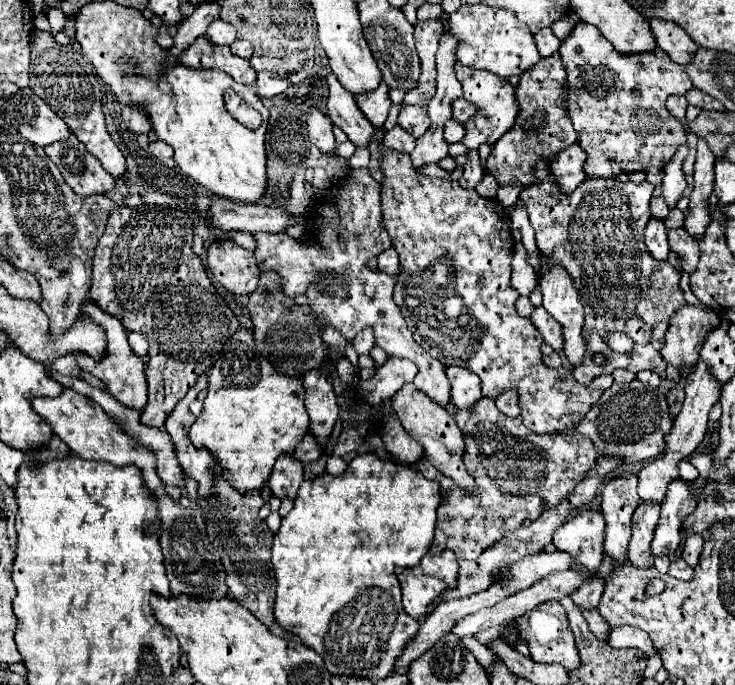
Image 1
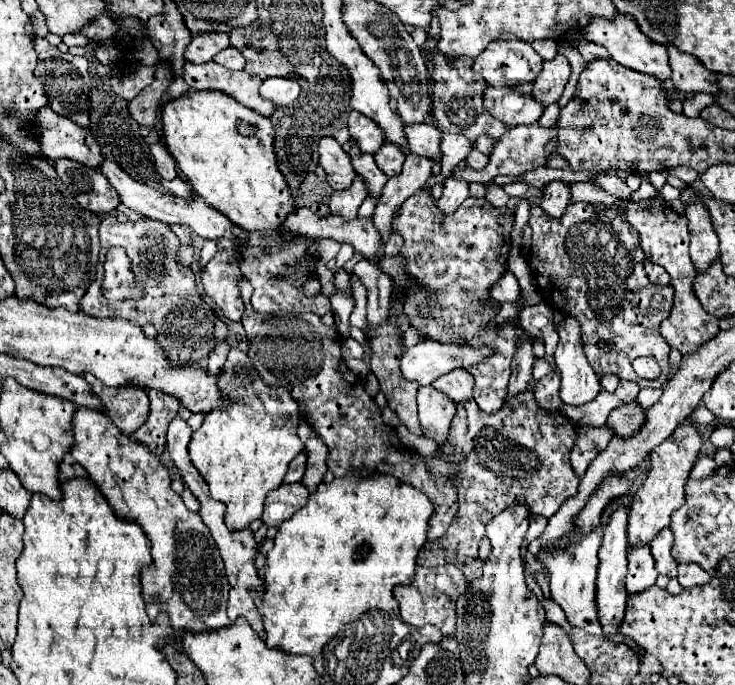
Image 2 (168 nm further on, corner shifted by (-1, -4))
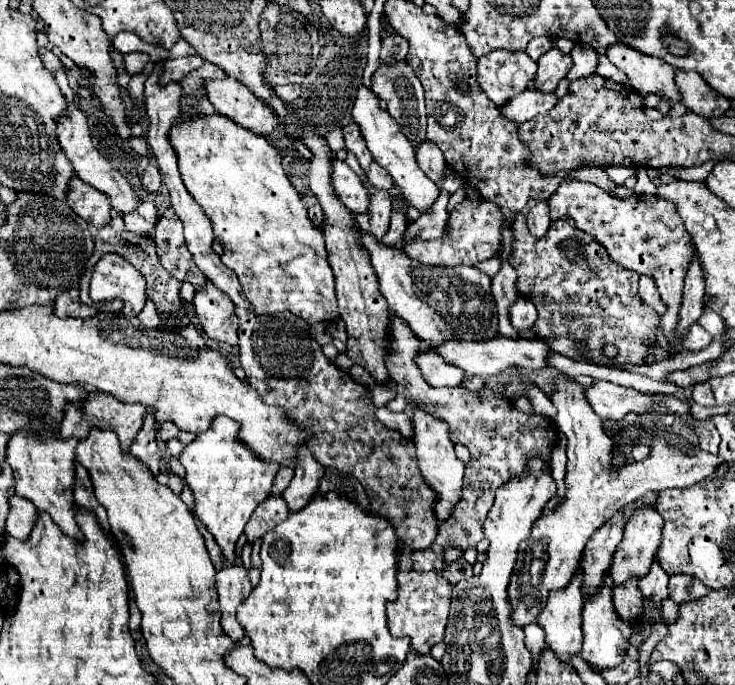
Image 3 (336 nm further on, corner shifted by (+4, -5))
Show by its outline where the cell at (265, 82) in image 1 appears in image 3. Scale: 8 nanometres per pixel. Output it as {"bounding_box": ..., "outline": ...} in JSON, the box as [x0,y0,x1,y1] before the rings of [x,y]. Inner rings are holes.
{"bounding_box":[272,85,300,103],"outline":[[[276,85],[272,87],[272,91],[280,101],[292,103],[300,95],[300,85]]]}

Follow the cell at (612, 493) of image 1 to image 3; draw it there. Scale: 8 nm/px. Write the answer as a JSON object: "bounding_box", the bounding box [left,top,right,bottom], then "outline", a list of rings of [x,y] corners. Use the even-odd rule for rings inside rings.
{"bounding_box":[580,573,630,669],"outline":[[[606,573],[602,579],[602,585],[598,587],[596,593],[590,593],[584,599],[584,609],[582,609],[582,631],[584,631],[584,645],[580,655],[588,661],[590,667],[596,669],[608,669],[614,665],[620,665],[620,661],[626,657],[628,649],[628,639],[630,639],[630,625],[622,621],[614,609],[612,603],[612,575]]]}

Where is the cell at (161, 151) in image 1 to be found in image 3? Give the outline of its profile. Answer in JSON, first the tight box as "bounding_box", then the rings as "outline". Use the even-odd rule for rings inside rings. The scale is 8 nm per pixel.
{"bounding_box":[142,161,162,193],"outline":[[[150,161],[150,165],[146,167],[144,171],[144,177],[142,177],[142,185],[148,193],[158,193],[160,191],[160,185],[162,185],[162,175],[160,175],[160,169],[156,165],[156,161]]]}

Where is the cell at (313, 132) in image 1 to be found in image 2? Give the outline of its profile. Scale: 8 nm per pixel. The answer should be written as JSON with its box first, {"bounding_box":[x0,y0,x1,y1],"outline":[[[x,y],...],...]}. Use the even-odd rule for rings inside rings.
{"bounding_box":[319,138,357,190],"outline":[[[321,138],[319,164],[323,166],[327,174],[327,182],[333,190],[347,190],[357,176],[357,172],[351,166],[349,154],[345,154],[339,142],[333,138]]]}

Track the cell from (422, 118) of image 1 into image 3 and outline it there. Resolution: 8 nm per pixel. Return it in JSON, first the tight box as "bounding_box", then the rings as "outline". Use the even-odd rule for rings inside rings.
{"bounding_box":[416,141,444,181],"outline":[[[420,141],[420,145],[416,145],[416,161],[420,165],[420,169],[432,179],[432,181],[440,181],[444,177],[444,157],[442,151],[438,149],[438,145],[434,145],[432,141]]]}

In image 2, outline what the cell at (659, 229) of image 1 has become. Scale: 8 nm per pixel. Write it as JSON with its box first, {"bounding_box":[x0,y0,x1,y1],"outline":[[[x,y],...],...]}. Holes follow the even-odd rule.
{"bounding_box":[645,262,669,286],"outline":[[[645,262],[645,272],[647,272],[647,278],[653,282],[653,284],[659,284],[659,286],[667,286],[669,284],[669,276],[667,276],[667,272],[665,272],[665,268],[661,268],[661,266],[657,266],[657,264],[653,264],[653,262]]]}

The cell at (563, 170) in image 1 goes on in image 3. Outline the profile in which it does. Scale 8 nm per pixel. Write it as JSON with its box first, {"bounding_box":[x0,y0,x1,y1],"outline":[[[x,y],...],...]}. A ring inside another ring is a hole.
{"bounding_box":[528,201,550,237],"outline":[[[538,201],[530,211],[528,211],[528,227],[530,233],[536,237],[542,237],[546,229],[550,227],[550,207],[548,201]]]}

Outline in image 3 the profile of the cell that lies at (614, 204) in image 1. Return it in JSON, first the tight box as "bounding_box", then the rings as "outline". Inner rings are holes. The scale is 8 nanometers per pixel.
{"bounding_box":[510,213,660,367],"outline":[[[518,213],[514,217],[514,253],[510,257],[510,265],[518,271],[518,291],[522,297],[530,299],[536,309],[538,309],[538,321],[532,327],[532,331],[542,337],[544,341],[550,341],[552,349],[560,355],[578,359],[580,353],[574,349],[576,339],[584,339],[584,343],[588,341],[590,347],[590,357],[596,363],[604,363],[608,367],[612,367],[610,363],[618,363],[618,365],[644,365],[652,347],[644,345],[644,339],[648,339],[650,343],[656,341],[656,329],[658,329],[658,321],[660,315],[650,309],[640,297],[638,297],[638,273],[634,273],[632,269],[626,269],[622,265],[616,265],[606,247],[600,245],[592,235],[582,233],[572,217],[564,217],[558,221],[552,221],[548,233],[544,237],[534,237],[526,225],[526,215]],[[612,343],[618,347],[618,357],[616,361],[606,361],[602,351],[602,345]]]}

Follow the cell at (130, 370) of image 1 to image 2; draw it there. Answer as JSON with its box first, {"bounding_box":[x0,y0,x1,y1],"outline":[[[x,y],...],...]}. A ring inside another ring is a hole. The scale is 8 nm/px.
{"bounding_box":[83,374,149,436],"outline":[[[85,374],[83,376],[87,384],[91,386],[91,392],[99,396],[105,410],[99,410],[107,414],[107,418],[127,436],[131,436],[141,424],[145,424],[149,416],[149,398],[143,392],[143,388],[107,388],[101,384],[95,376]]]}

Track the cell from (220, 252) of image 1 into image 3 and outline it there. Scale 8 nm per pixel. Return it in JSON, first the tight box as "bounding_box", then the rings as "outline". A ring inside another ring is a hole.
{"bounding_box":[194,281,238,345],"outline":[[[206,281],[204,287],[196,291],[194,309],[210,339],[230,345],[238,343],[238,317],[234,313],[234,303],[226,293],[216,289],[212,281]]]}

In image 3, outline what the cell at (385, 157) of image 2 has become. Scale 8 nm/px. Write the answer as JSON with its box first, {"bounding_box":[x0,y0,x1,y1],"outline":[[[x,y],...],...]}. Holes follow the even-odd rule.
{"bounding_box":[368,161,394,189],"outline":[[[376,161],[370,163],[370,169],[368,169],[368,181],[370,181],[372,185],[376,185],[378,189],[390,189],[390,187],[394,185],[390,173],[388,173],[382,165],[378,165]]]}

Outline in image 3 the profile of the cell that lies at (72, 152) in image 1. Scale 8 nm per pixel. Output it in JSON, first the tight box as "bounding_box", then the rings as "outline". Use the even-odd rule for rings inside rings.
{"bounding_box":[66,175,112,227],"outline":[[[74,175],[68,183],[66,203],[72,207],[76,215],[80,215],[94,227],[104,227],[110,223],[110,211],[112,211],[110,197],[80,181],[78,175]]]}

